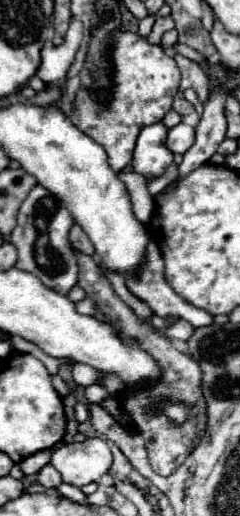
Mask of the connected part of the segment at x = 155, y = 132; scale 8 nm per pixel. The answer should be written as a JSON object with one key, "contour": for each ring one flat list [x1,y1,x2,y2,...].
{"contour":[[159,124,145,126,137,138,135,154,133,154,133,172,149,178,159,178,165,174,167,166,173,164,173,154,165,146,167,128]]}

